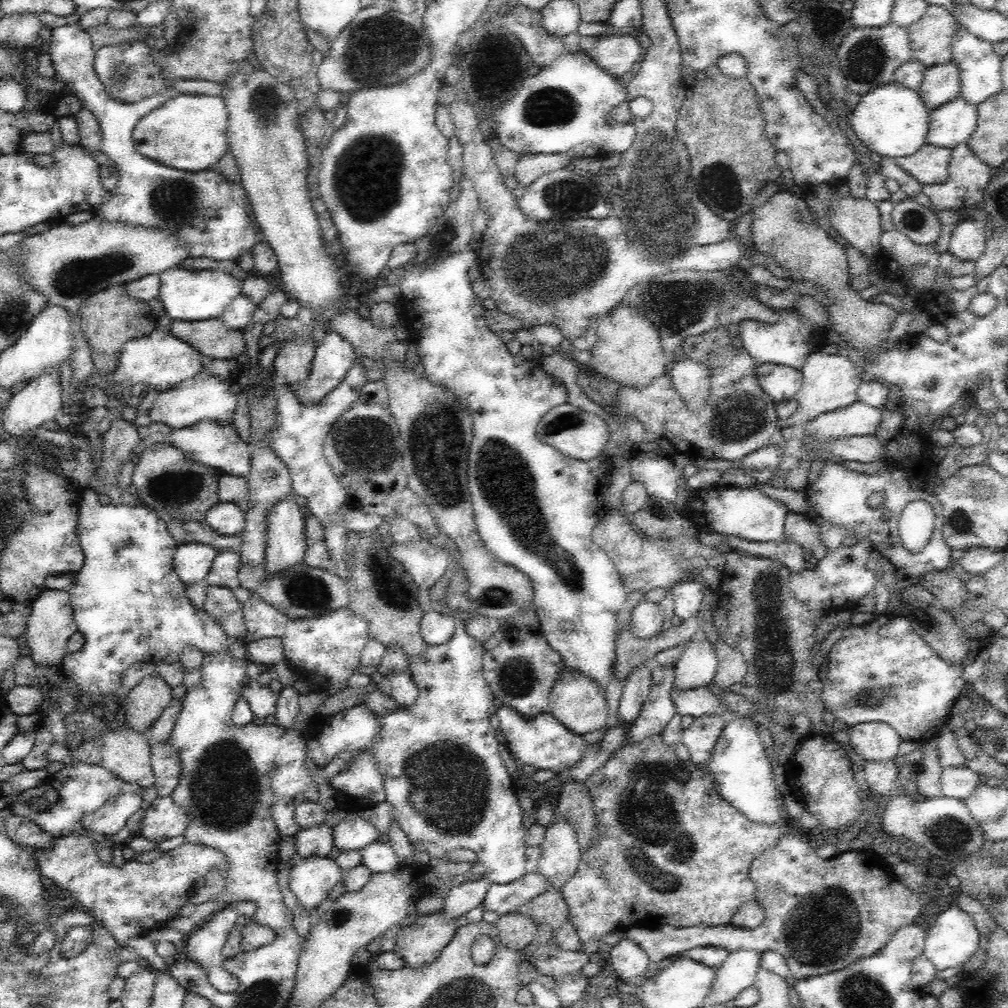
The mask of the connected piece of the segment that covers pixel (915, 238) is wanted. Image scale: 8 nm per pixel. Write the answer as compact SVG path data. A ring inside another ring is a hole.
M913 198L895 203L891 212L891 221L897 231L903 232L912 242L919 245L935 243L940 236L940 221L938 221L937 210L931 211L930 207L916 203Z

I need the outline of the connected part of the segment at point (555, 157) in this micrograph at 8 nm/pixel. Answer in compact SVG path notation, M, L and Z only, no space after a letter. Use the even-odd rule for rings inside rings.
M524 154L515 166L514 175L517 182L526 188L542 175L566 168L571 159L568 154Z

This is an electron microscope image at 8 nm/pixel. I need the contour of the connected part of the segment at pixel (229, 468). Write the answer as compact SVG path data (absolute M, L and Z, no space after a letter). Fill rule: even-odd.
M202 420L192 426L184 426L172 432L170 444L186 453L190 459L203 465L214 467L222 472L247 478L250 470L251 454L248 443L240 439L240 435L230 422L212 422Z

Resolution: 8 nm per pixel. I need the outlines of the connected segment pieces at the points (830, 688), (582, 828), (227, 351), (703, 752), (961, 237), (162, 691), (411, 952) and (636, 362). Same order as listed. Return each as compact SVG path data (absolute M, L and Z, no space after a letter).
M882 613L863 626L850 625L842 640L829 650L823 670L822 698L824 706L836 720L853 727L864 722L885 722L900 735L901 740L921 744L935 739L946 728L952 707L965 690L963 665L940 658L913 630L909 619Z
M566 782L561 788L558 806L555 812L572 825L576 831L576 838L581 849L592 846L594 842L594 809L592 797L584 782Z
M221 317L205 321L172 321L169 332L191 344L202 357L236 358L246 353L242 330L232 330Z
M710 714L693 718L688 728L682 730L681 741L689 750L689 760L695 765L707 766L712 758L714 744L726 726L725 715Z
M970 218L961 219L951 235L948 252L960 260L976 262L982 256L987 240L986 232L990 223L982 223Z
M157 673L144 675L124 700L125 723L147 733L160 713L171 703L173 688Z
M441 910L427 915L415 914L414 922L398 932L393 951L404 959L407 966L430 965L430 962L434 962L434 959L438 958L444 947L452 940L454 934L457 933L457 928L456 918Z
M617 305L597 320L597 341L590 349L587 370L617 382L641 389L666 373L669 358L661 345L658 327L626 305Z

